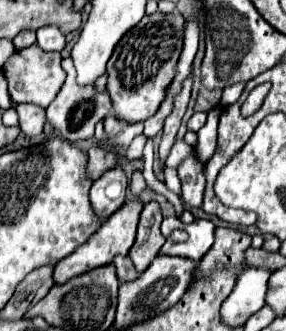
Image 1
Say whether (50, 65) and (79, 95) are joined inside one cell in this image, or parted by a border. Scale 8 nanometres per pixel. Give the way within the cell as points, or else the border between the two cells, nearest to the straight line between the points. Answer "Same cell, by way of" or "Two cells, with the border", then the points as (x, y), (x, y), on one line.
Two cells, with the border (46, 109), (54, 101), (60, 88), (64, 85), (67, 74), (61, 65), (63, 59)

